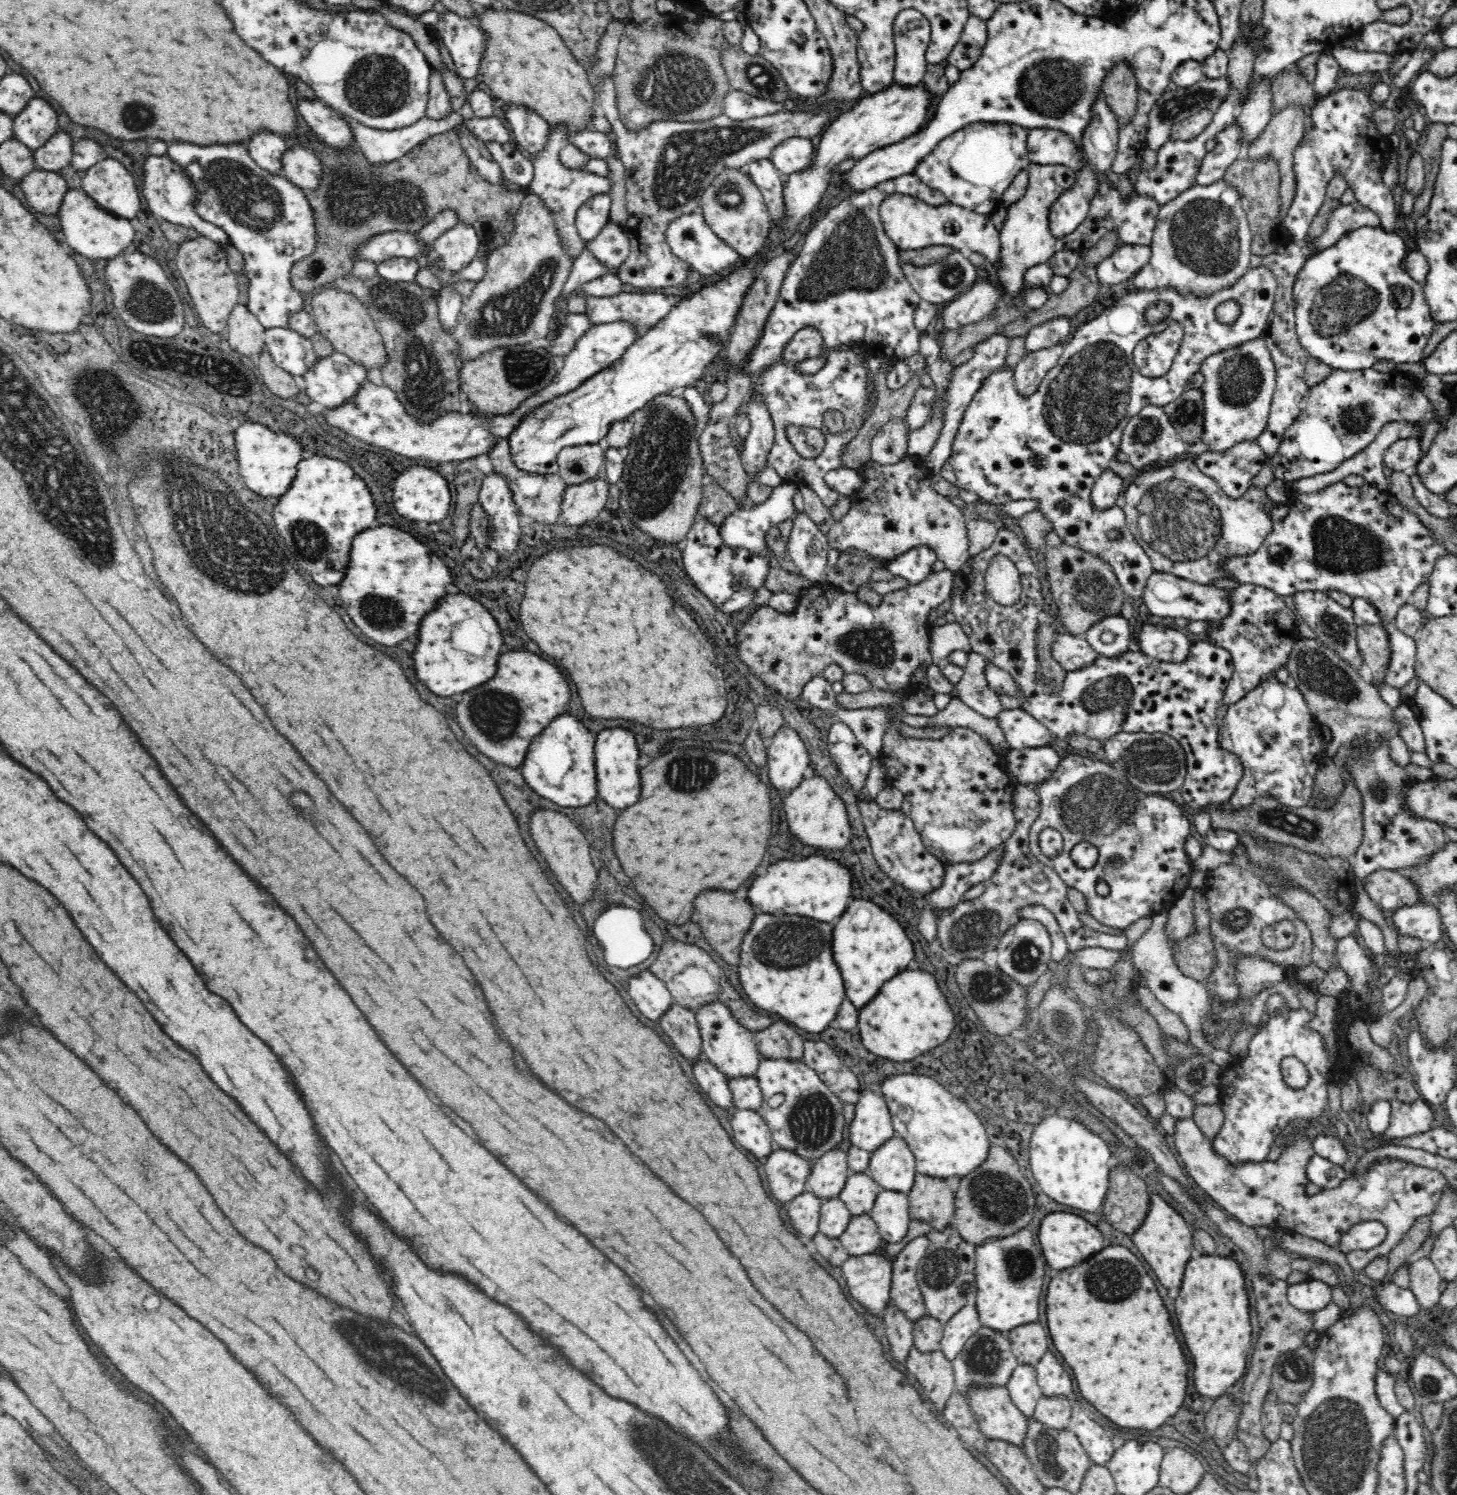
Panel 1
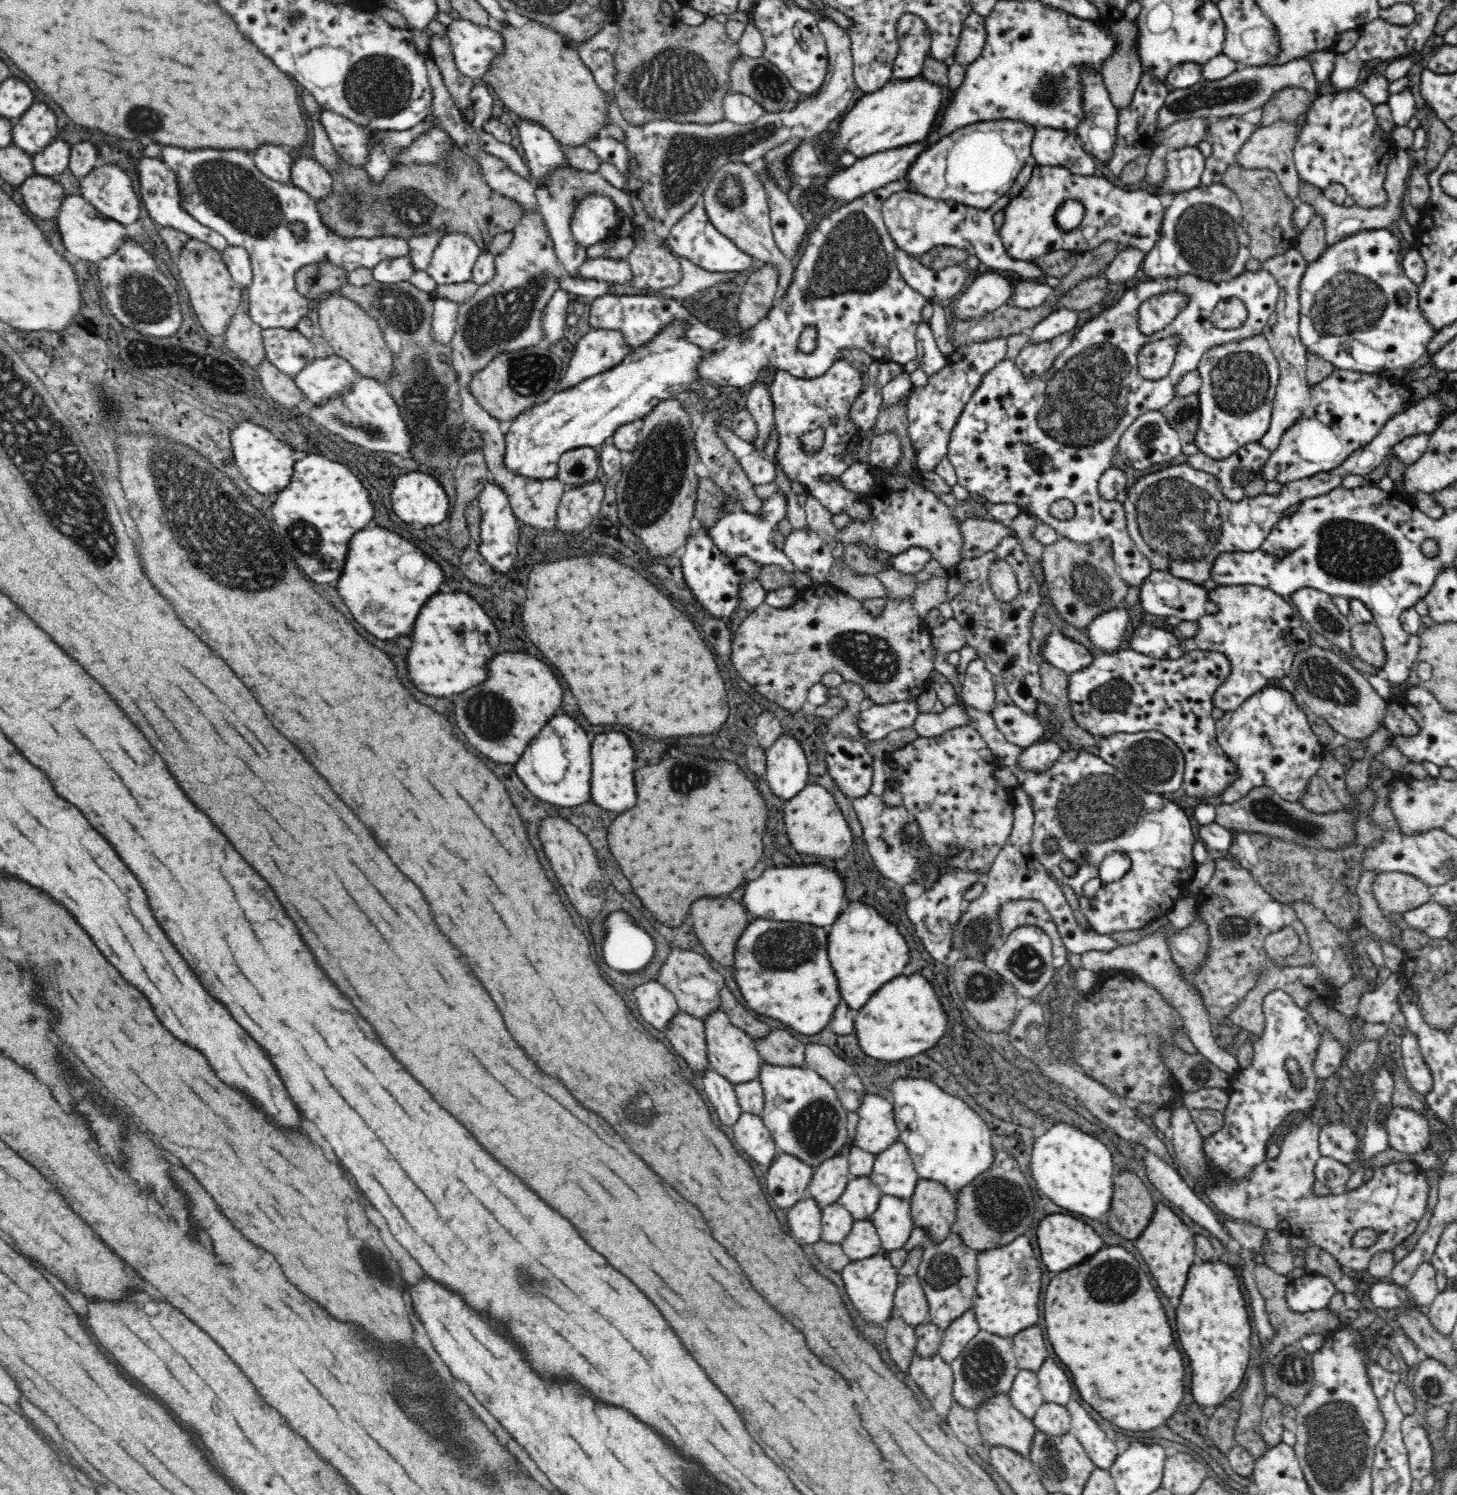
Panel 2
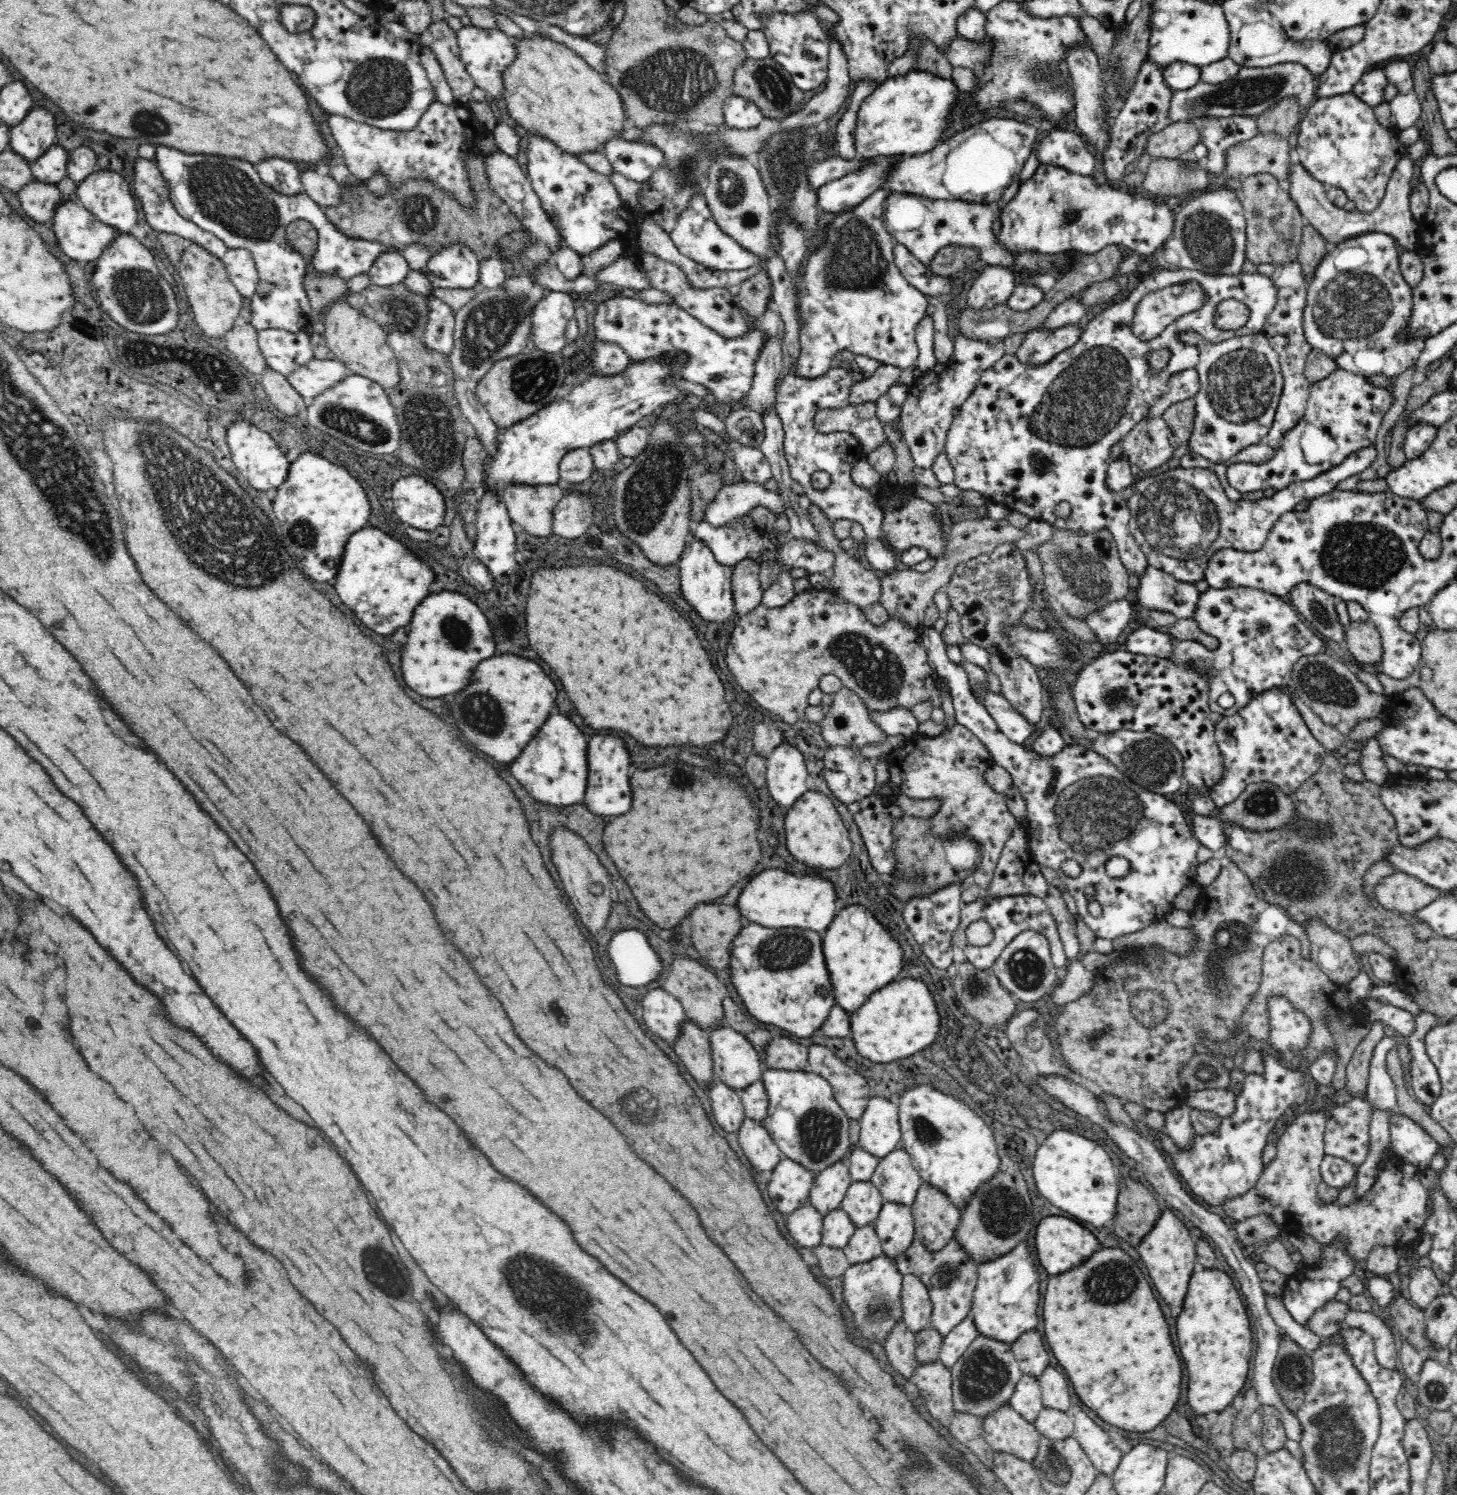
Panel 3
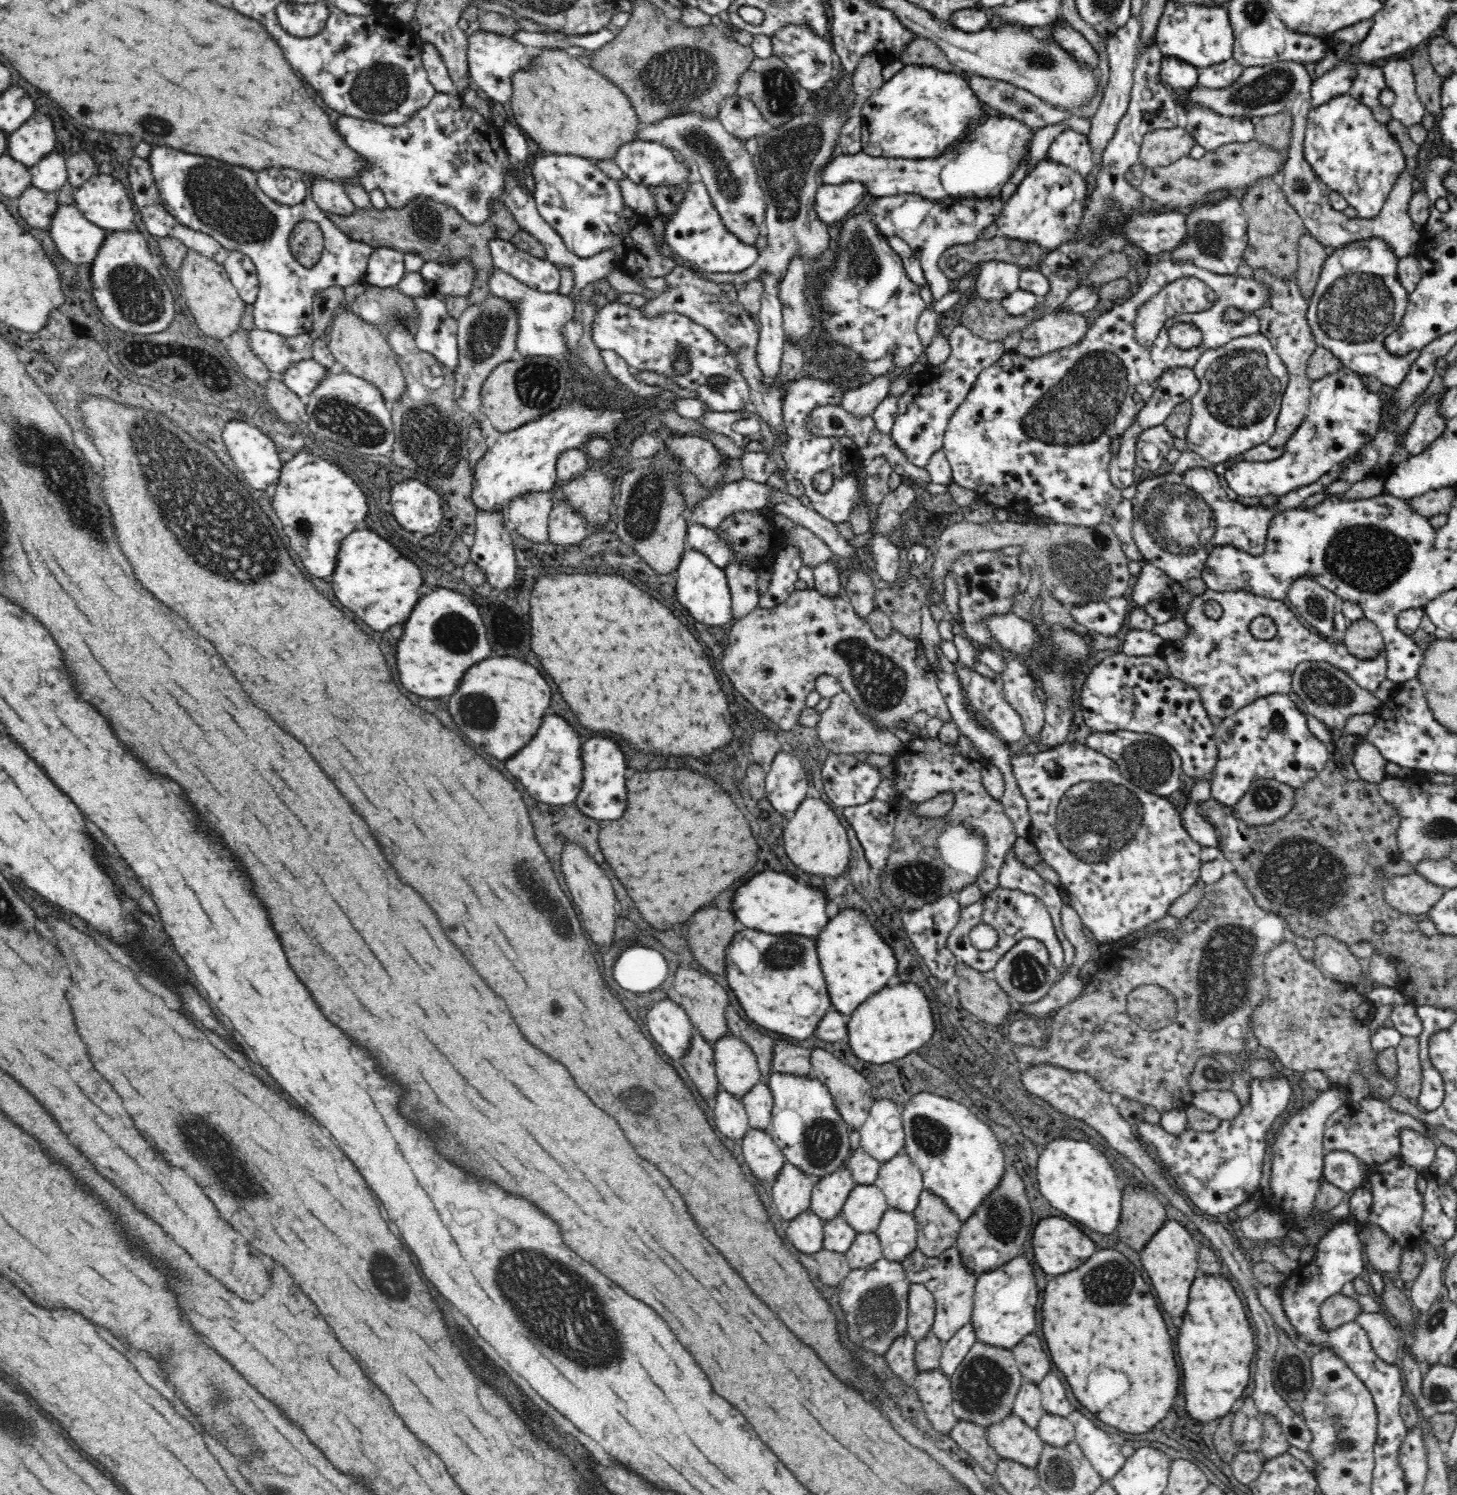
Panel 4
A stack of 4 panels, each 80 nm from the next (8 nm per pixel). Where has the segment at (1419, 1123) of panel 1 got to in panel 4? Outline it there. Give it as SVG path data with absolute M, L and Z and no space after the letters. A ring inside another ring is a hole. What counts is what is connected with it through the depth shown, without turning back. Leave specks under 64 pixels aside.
M1404 1129L1400 1133L1402 1143L1401 1155L1402 1160L1424 1172L1432 1166L1435 1159L1436 1144L1432 1139L1428 1139L1416 1131Z

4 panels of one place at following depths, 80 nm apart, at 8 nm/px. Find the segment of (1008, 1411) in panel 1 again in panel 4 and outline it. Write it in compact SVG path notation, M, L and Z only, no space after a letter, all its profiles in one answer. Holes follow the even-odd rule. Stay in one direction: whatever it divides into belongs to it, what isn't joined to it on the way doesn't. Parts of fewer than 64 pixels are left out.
M1014 1412L987 1428L987 1441L1000 1458L1010 1459L1030 1469L1037 1468L1045 1447L1037 1431Z

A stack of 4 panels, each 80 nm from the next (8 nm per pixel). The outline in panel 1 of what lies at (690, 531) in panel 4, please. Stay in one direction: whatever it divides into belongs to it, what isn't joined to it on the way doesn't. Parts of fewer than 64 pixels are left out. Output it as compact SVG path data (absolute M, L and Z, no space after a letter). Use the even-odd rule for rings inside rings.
M783 482L780 486L773 488L766 501L752 508L739 508L736 512L732 512L730 516L724 518L723 522L718 525L718 533L720 533L722 541L724 541L724 545L728 545L732 549L746 548L748 551L756 553L756 555L762 555L771 564L777 564L777 558L771 554L765 536L770 527L777 526L779 522L788 520L788 518L792 519L795 508L793 503L794 493L797 490L796 484Z

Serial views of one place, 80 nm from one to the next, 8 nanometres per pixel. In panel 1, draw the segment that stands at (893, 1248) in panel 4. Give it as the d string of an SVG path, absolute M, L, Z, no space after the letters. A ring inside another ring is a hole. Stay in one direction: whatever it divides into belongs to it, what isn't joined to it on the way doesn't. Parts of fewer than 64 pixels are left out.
M883 1189L874 1206L869 1215L878 1227L883 1244L900 1242L911 1221L908 1195Z

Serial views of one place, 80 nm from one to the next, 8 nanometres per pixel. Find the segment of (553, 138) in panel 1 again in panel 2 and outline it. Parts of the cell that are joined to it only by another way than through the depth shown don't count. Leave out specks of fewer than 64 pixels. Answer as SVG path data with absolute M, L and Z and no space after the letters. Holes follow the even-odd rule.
M562 167L551 172L549 185L538 187L535 190L539 212L543 216L550 238L553 240L554 252L556 253L556 257L558 257L558 262L562 264L562 269L566 271L566 274L571 277L575 276L577 270L587 259L587 250L584 249L584 247L580 247L580 245L576 243L576 239L572 237L570 218L572 218L572 212L574 212L574 202L580 200L584 194L592 191L612 197L612 201L614 201L616 207L626 213L631 221L634 221L634 208L631 204L631 196L612 186L603 178L600 172L586 172L585 170L570 171Z

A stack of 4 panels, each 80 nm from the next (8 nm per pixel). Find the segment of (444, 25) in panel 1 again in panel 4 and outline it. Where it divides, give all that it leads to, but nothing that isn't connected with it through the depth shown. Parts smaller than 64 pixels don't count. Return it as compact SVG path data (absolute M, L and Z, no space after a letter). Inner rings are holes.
M481 30L470 35L465 33L465 36L468 41L467 63L473 83L484 90L492 100L508 104L513 93L512 75L525 71L531 65L531 60L537 55L536 48L495 32Z

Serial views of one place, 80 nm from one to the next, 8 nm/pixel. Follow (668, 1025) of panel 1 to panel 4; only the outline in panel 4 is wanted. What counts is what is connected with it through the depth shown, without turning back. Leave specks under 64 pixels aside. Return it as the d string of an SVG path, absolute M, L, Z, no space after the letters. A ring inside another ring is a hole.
M695 1032L691 1045L685 1057L681 1060L688 1076L700 1096L708 1100L710 1106L713 1105L715 1096L720 1090L719 1080L715 1073L715 1058L712 1044L704 1041L697 1032Z

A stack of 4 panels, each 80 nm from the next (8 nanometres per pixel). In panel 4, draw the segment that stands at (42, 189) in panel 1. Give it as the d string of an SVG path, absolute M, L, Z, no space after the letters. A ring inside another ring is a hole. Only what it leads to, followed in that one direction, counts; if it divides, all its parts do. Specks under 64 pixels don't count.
M30 185L18 198L18 212L26 224L34 229L49 228L52 217L60 205L57 193L46 193Z

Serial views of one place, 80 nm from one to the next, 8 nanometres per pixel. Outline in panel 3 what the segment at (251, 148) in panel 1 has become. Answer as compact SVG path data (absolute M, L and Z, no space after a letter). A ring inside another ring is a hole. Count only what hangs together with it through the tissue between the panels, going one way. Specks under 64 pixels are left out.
M270 158L256 164L255 169L262 183L266 183L270 189L282 195L289 197L305 192L300 172L294 163L280 158Z

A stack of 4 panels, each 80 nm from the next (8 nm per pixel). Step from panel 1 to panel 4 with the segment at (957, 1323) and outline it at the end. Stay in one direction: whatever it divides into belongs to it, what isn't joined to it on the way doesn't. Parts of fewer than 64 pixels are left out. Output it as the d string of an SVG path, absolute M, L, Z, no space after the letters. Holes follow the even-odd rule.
M972 1324L956 1332L948 1342L943 1344L939 1370L950 1378L976 1341Z

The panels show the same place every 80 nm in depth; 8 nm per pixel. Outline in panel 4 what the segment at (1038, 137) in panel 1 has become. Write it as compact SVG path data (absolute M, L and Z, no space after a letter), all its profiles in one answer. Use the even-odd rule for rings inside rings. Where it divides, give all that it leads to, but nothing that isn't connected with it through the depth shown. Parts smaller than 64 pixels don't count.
M1066 129L1052 142L1047 158L1073 168L1085 178L1094 173L1089 138L1073 129Z

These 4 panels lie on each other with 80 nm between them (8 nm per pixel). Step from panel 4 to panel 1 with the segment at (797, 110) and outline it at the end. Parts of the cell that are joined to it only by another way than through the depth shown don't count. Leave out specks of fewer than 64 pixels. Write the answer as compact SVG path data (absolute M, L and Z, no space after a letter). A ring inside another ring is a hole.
M732 45L725 51L721 48L720 55L722 66L725 68L732 90L742 91L752 96L760 97L760 99L774 101L775 104L780 105L780 108L784 108L787 103L792 102L792 92L784 82L784 77L762 55L752 56L737 45Z

